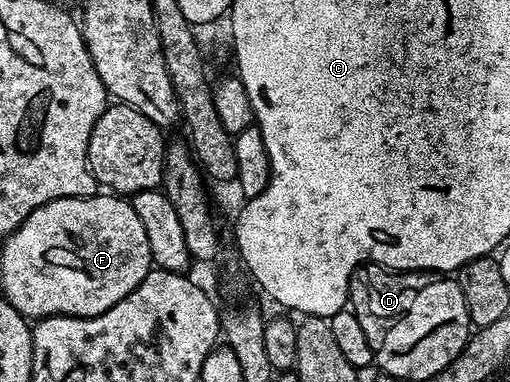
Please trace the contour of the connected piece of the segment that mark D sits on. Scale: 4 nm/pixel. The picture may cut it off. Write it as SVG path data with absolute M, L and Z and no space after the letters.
M367 262L355 267L348 278L348 303L358 317L358 325L362 325L362 333L366 333L366 341L370 341L373 356L382 352L392 330L413 314L416 299L428 287L449 283L452 278L451 274L439 271L397 271L379 263Z

